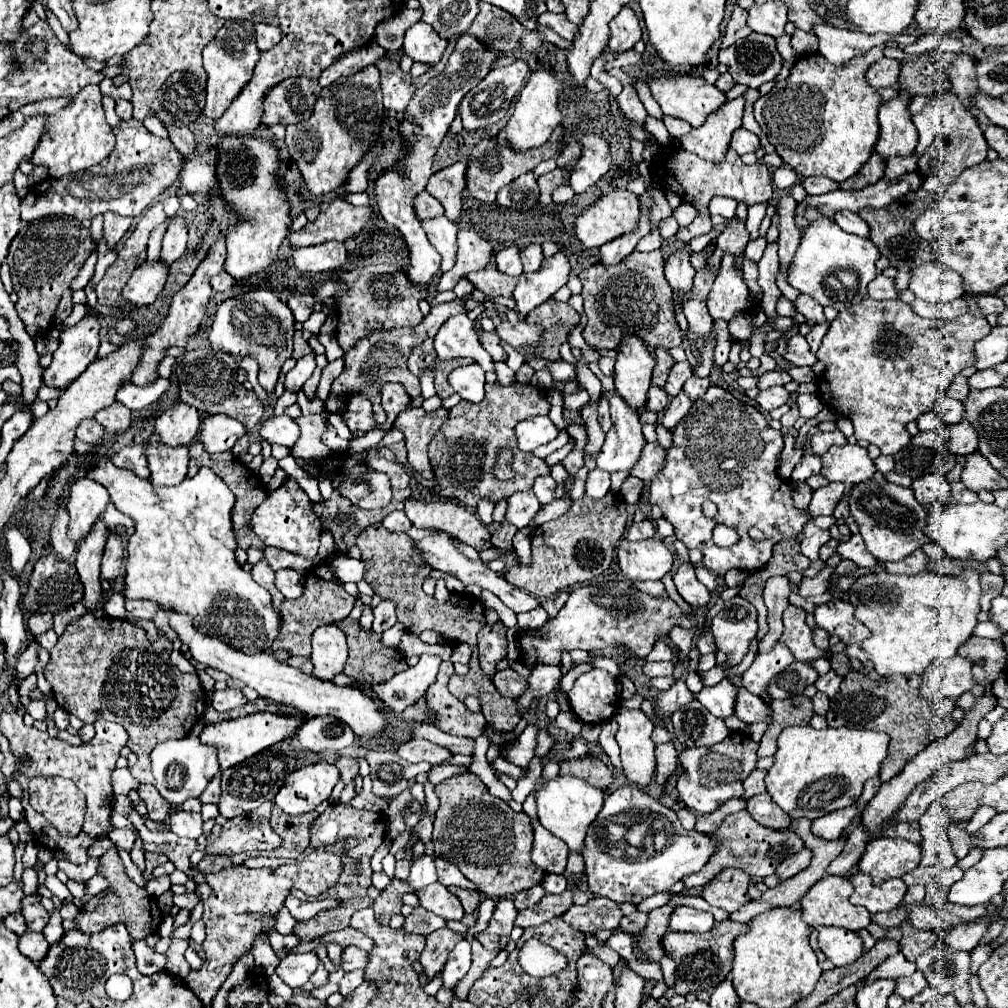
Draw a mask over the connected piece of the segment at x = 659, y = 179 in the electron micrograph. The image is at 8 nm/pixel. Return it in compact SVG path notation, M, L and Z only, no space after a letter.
M672 144L672 148L668 146L666 150L662 150L662 160L658 160L658 166L656 166L652 180L654 180L654 186L660 188L664 194L674 192L684 202L692 204L698 212L698 216L692 220L690 226L678 228L676 240L680 240L680 242L690 242L694 236L710 232L708 204L714 196L734 198L736 202L746 202L746 206L766 202L772 196L772 176L770 176L768 166L762 164L762 162L748 166L740 160L740 156L732 148L728 148L726 158L722 162L710 162L710 160L702 160L700 156L686 152L680 146Z

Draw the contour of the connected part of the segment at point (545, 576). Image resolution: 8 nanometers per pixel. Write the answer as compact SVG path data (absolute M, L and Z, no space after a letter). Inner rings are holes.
M612 490L600 500L592 500L588 496L572 500L570 508L560 518L546 522L534 530L530 566L512 566L504 578L512 586L540 598L552 596L566 586L588 582L610 566L614 546L624 534L626 520L626 504L620 494L614 494Z

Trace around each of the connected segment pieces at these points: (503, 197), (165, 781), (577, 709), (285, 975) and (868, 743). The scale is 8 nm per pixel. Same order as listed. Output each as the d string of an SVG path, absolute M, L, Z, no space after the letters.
M532 172L518 176L508 186L498 190L496 202L502 208L532 208L538 202L538 184Z
M188 734L180 740L166 740L158 742L152 750L152 774L154 774L154 786L160 792L164 800L168 800L170 806L182 806L188 798L198 798L208 782L220 772L218 756L214 746L206 746L200 742L198 736Z
M592 668L590 672L578 676L568 692L574 714L586 724L600 724L612 718L620 706L616 684L616 678L600 668Z
M314 952L306 954L290 954L284 960L280 960L276 974L290 986L290 988L302 988L310 976L314 974L318 966L318 956Z
M792 726L784 728L778 736L778 750L774 754L774 764L766 772L766 790L774 802L786 810L790 818L820 818L828 812L852 806L862 794L864 782L872 776L878 776L880 762L888 752L888 734L876 730L858 730L858 728L824 728L816 730L812 726Z

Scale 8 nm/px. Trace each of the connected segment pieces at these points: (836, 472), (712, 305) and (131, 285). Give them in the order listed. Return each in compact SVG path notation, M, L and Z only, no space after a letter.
M858 444L832 446L820 458L822 458L820 474L830 482L860 484L864 480L870 480L876 472L876 466L870 460L866 448Z
M726 254L722 260L720 274L716 276L712 290L708 294L708 314L714 320L730 320L736 312L750 312L752 298L748 294L748 286L742 278L742 272L734 268L734 256Z
M162 260L142 262L136 266L124 286L124 298L136 306L152 304L162 292L168 278L168 266Z

